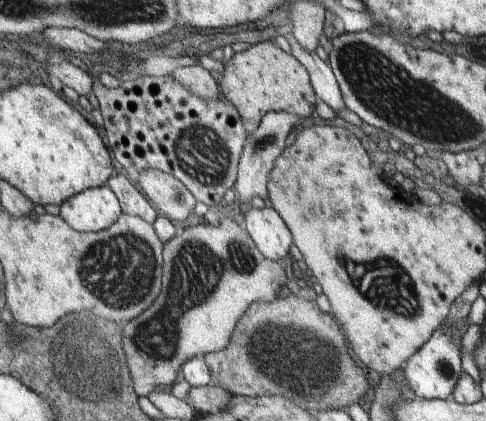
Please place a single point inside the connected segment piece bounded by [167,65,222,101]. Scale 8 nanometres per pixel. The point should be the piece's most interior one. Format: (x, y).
(201, 82)

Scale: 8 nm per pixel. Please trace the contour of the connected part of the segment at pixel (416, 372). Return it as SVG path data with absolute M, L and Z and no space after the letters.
M455 319L447 329L447 321L443 326L434 330L431 336L425 341L401 368L403 380L421 399L447 399L454 390L454 386L461 376L462 367L460 363L460 338L469 326L470 321L466 319Z

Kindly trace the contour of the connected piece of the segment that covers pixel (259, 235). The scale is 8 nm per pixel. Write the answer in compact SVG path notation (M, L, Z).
M273 206L245 209L246 230L254 238L258 249L272 261L292 253L294 234L282 214Z

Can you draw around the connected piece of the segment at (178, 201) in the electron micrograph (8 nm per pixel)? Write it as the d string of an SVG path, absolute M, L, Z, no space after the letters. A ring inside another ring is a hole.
M149 169L138 174L136 184L153 206L171 220L185 220L195 210L197 197L171 173Z

